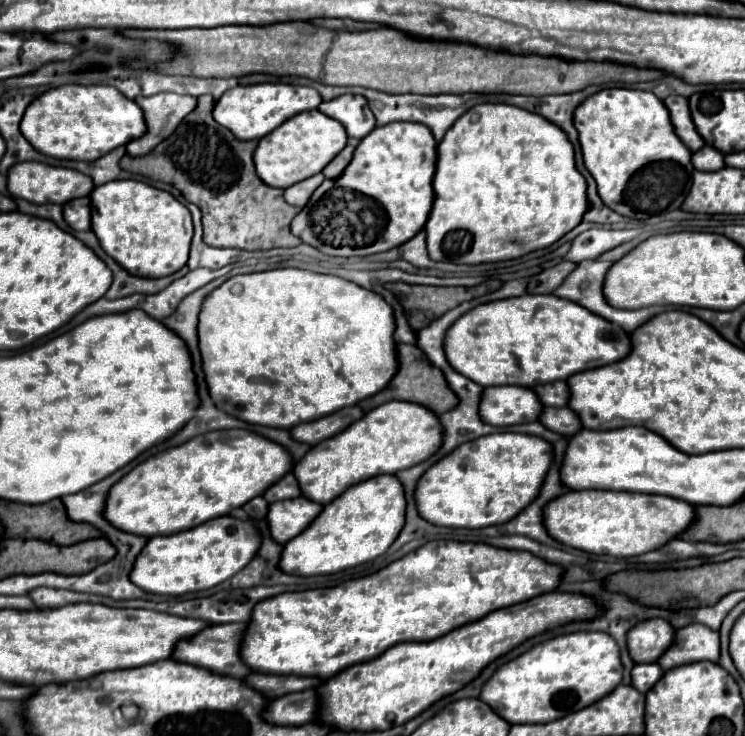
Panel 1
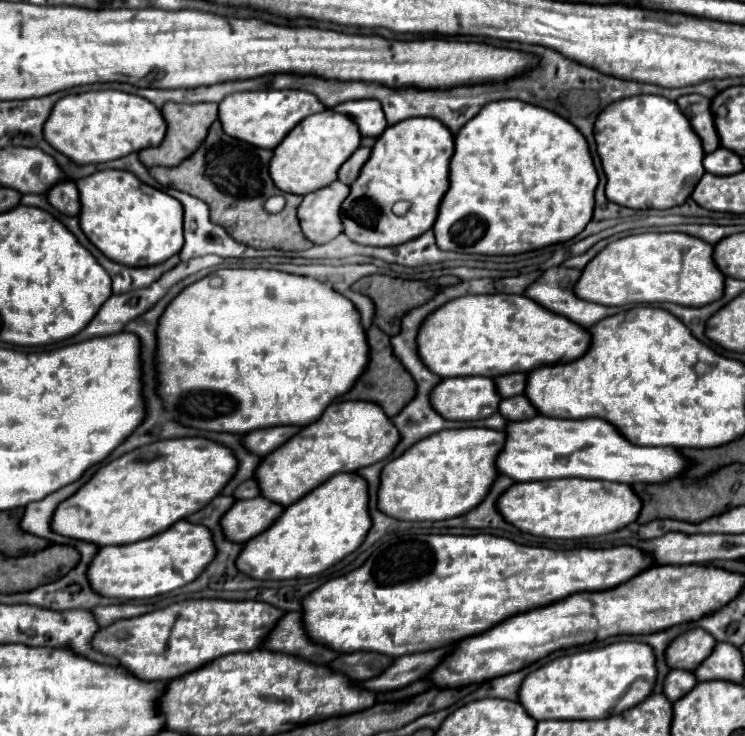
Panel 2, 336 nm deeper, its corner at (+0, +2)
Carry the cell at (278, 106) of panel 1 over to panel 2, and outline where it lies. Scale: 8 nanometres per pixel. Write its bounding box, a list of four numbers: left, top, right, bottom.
[218,91,326,149]

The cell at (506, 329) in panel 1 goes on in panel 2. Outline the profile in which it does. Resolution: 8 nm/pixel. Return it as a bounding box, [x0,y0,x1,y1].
[418,295,592,377]

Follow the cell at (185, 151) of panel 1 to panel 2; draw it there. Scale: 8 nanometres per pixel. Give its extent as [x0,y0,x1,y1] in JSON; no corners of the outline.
[150,121,312,251]

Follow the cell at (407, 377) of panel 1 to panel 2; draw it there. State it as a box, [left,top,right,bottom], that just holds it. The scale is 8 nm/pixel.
[340,325,416,417]

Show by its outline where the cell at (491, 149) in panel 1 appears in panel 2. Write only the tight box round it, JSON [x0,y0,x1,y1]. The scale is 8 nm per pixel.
[434,101,598,255]

